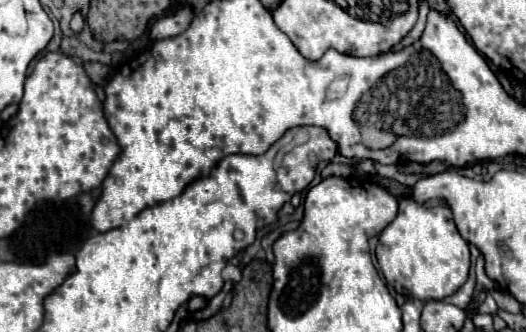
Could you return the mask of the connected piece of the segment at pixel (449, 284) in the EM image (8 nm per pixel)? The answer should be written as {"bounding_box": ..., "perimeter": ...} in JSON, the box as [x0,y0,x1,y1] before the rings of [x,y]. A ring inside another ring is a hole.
{"bounding_box":[376,198,470,300],"perimeter":[[[412,198],[398,200],[398,216],[380,232],[376,246],[378,266],[386,282],[402,296],[416,300],[444,300],[468,278],[470,250],[460,236],[446,204],[420,204]]]}

